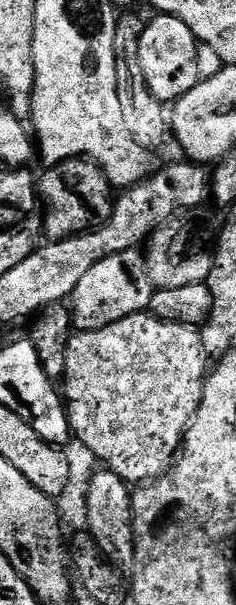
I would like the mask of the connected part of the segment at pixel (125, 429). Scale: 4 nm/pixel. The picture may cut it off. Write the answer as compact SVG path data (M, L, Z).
M151 313L132 315L98 331L77 331L69 337L63 380L70 432L91 449L98 464L114 471L126 483L144 485L161 478L173 466L185 431L199 409L207 374L205 362L200 330L165 323Z

